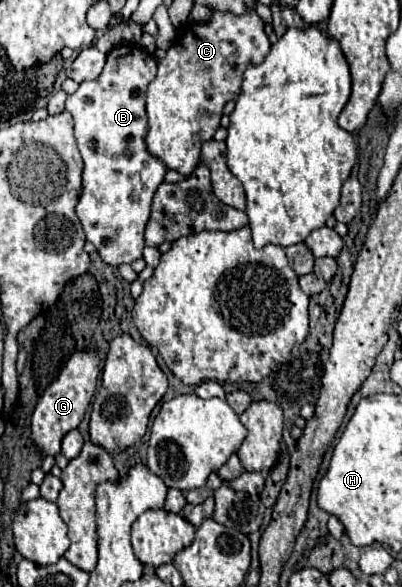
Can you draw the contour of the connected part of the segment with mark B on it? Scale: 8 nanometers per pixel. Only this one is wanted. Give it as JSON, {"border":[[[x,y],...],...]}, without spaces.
{"border":[[[120,45],[108,53],[104,71],[94,81],[82,81],[78,91],[68,95],[66,111],[74,117],[76,123],[76,141],[78,151],[84,159],[82,171],[82,193],[76,205],[76,215],[84,227],[86,239],[96,247],[102,261],[108,265],[132,263],[134,259],[142,257],[144,249],[144,227],[150,215],[152,197],[158,185],[168,171],[166,165],[152,157],[146,149],[144,135],[146,135],[146,89],[156,77],[156,59],[146,53],[140,45]]]}

